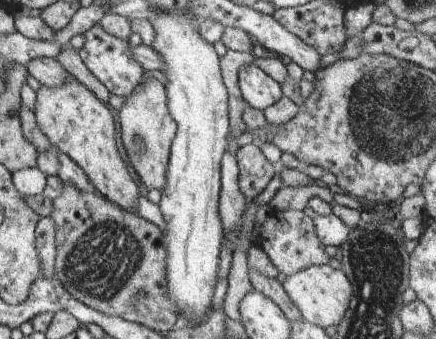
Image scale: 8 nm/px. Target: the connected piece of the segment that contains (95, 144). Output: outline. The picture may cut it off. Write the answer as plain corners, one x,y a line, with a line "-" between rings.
77,80
60,87
41,87
36,92
36,124
51,146
66,153
88,177
95,191
108,202
132,211
140,199
140,187
132,179
116,145
116,125
110,109

